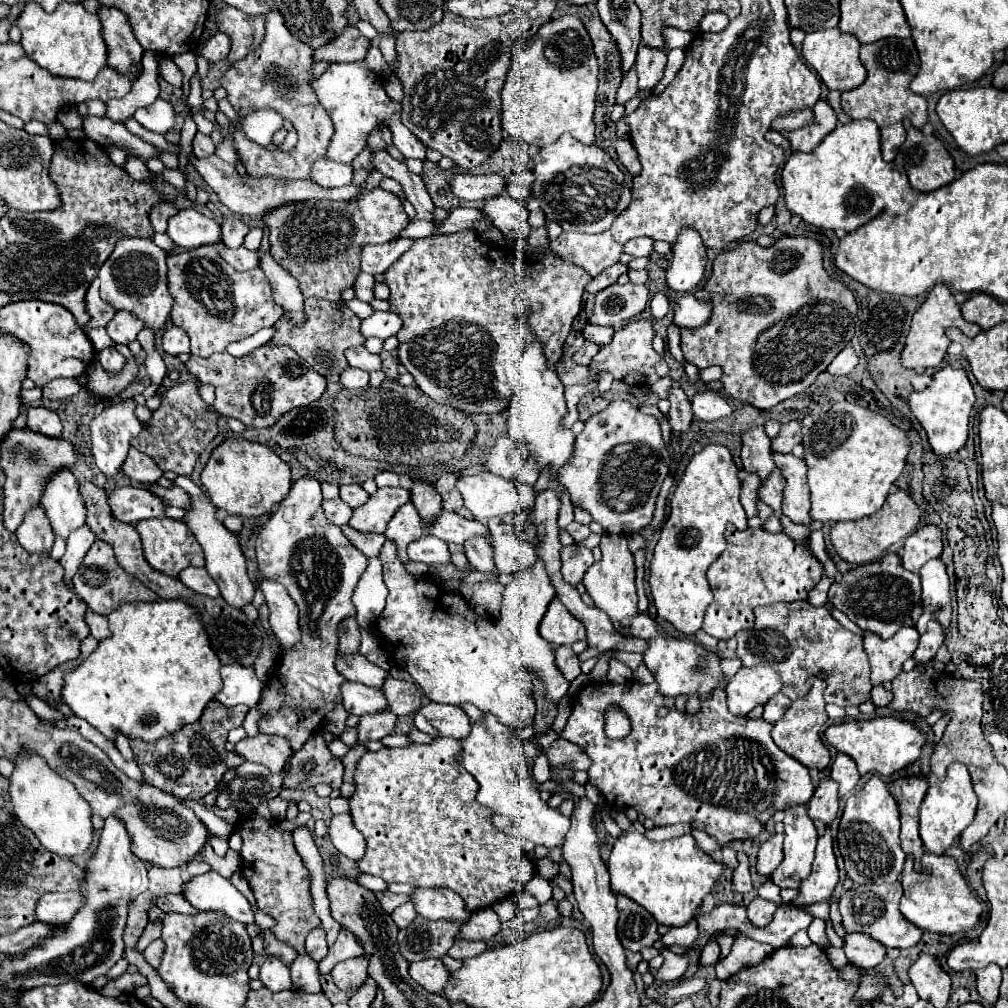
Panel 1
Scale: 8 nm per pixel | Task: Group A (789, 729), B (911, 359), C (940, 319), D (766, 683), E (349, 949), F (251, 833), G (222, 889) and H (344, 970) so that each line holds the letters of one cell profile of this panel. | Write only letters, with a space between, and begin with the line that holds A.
A
B C
D
E
F
G
H

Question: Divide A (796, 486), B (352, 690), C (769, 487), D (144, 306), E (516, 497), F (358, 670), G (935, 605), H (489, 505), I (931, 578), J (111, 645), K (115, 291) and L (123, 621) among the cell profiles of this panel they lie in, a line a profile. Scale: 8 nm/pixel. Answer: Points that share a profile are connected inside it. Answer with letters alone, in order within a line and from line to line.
A
B
C
D K
E H
F
G I
J L

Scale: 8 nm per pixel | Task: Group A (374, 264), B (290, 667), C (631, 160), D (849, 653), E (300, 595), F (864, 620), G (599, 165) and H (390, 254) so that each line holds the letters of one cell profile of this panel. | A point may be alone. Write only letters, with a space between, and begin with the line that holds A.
A H
B E
C
D
F
G

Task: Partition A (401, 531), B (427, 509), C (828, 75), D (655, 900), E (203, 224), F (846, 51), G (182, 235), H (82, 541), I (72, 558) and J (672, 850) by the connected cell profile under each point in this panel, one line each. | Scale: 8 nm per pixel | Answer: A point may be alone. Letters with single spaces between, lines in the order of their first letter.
A
B
C F
D J
E G
H I

